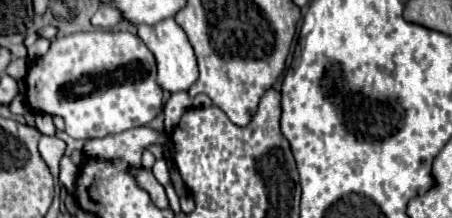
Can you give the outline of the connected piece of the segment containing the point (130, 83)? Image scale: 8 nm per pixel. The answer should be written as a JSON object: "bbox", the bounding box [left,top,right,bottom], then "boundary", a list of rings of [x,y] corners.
{"bbox":[26,31,162,139],"boundary":[[[88,31],[54,39],[48,53],[32,63],[28,83],[26,97],[32,109],[64,117],[66,133],[74,139],[106,137],[146,125],[162,109],[152,53],[138,35],[128,31]]]}

